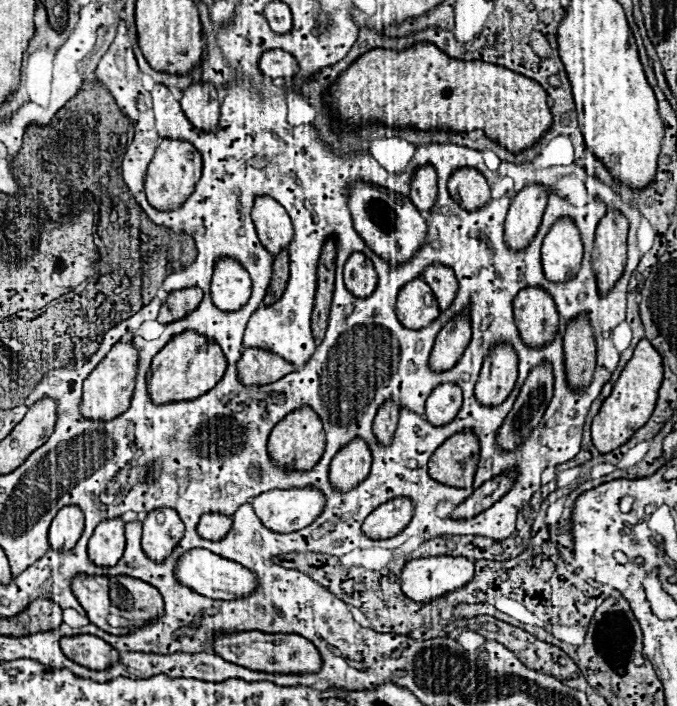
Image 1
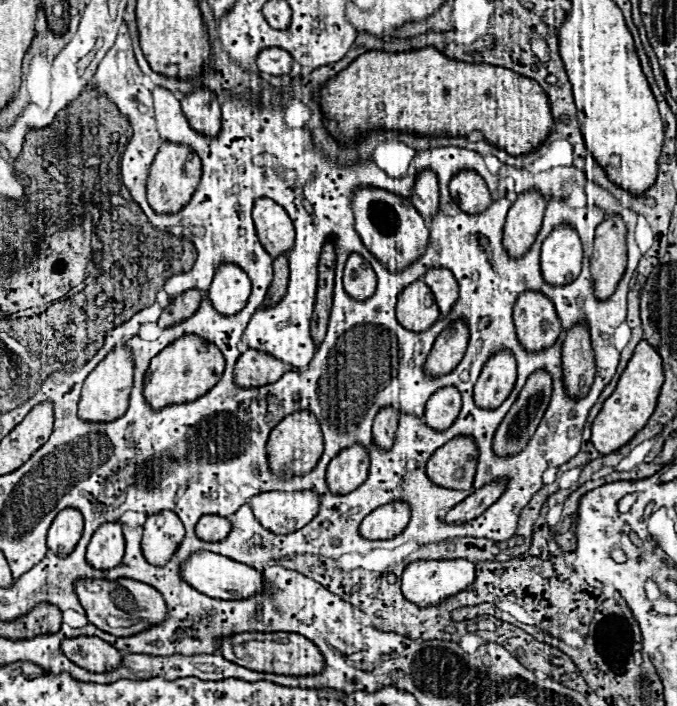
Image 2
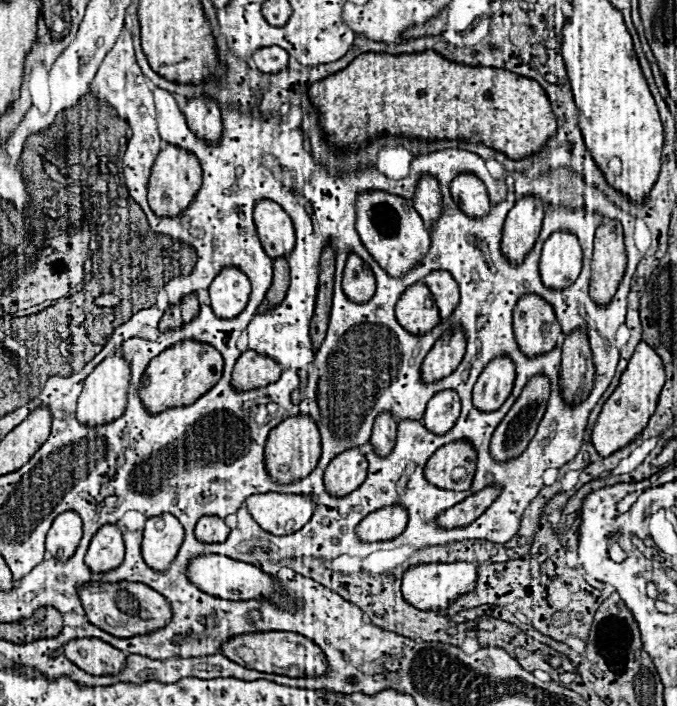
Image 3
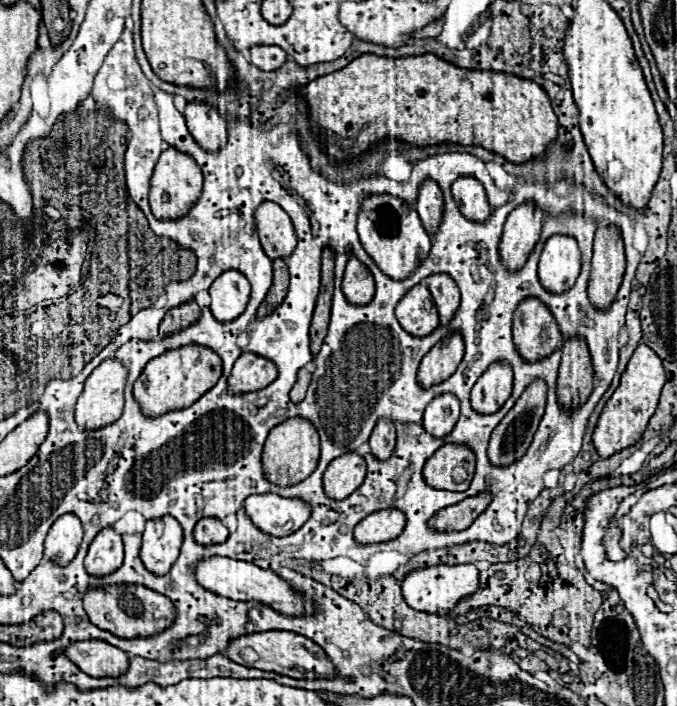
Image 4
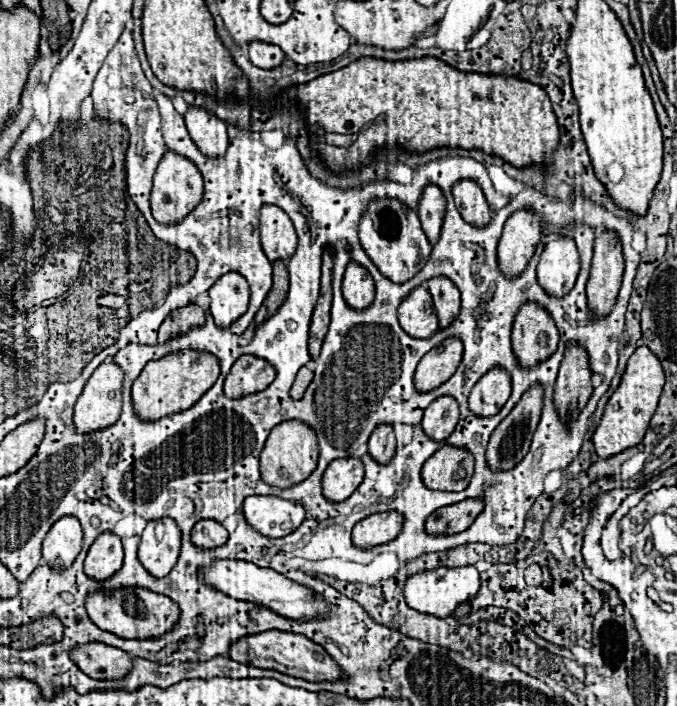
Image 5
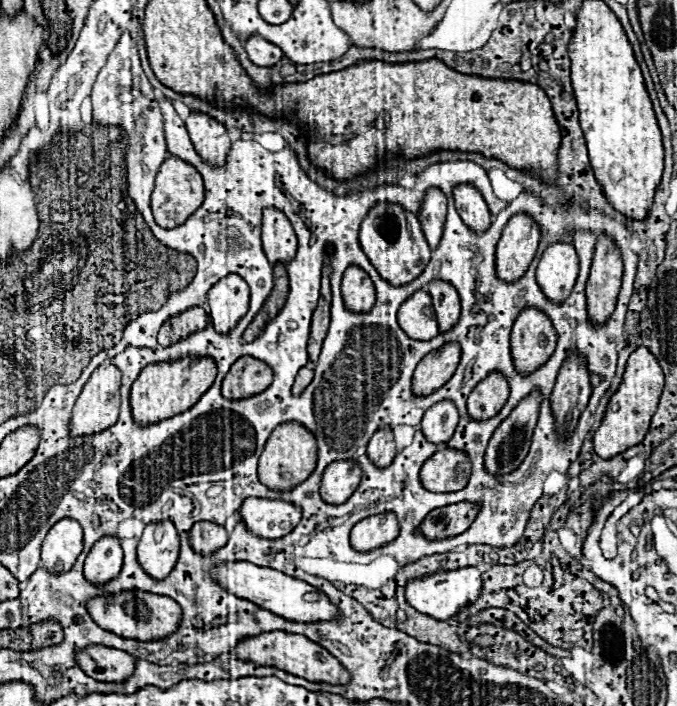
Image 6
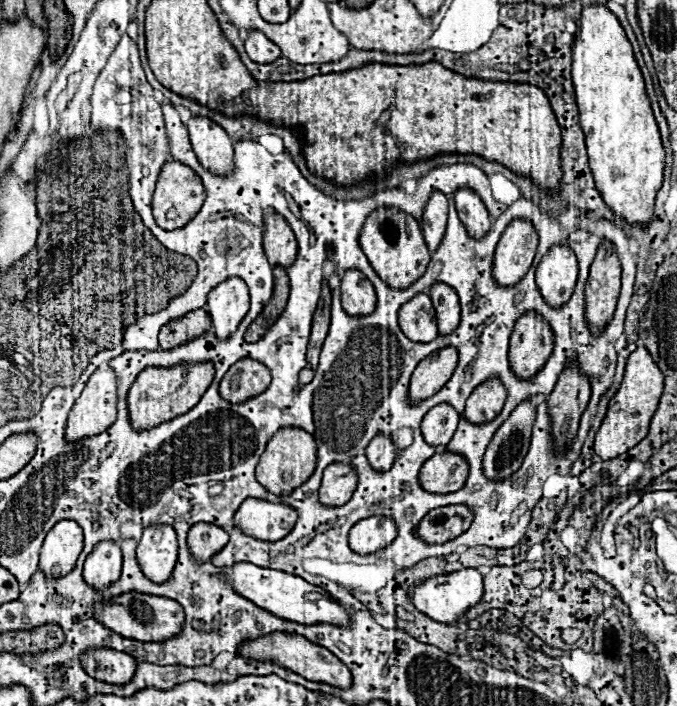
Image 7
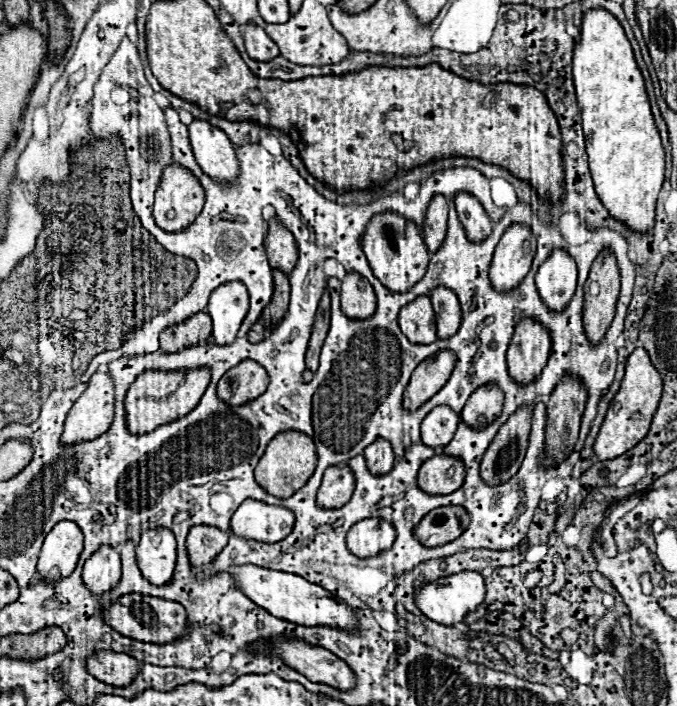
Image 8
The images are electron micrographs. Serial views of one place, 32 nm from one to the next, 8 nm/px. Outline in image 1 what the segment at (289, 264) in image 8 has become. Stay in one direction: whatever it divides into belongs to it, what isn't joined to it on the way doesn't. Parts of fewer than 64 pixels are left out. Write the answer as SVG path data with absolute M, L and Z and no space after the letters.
M258 196L252 206L252 220L264 248L272 254L278 254L282 248L288 248L294 230L286 210L270 196Z

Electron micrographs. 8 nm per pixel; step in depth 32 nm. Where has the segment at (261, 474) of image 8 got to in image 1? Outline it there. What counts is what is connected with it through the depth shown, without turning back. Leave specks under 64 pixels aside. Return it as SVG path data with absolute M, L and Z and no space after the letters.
M302 406L290 412L284 420L280 420L272 428L270 440L268 440L268 452L276 464L284 468L292 468L292 470L302 470L302 472L312 470L318 464L318 460L324 454L324 446L326 446L324 424L310 406Z

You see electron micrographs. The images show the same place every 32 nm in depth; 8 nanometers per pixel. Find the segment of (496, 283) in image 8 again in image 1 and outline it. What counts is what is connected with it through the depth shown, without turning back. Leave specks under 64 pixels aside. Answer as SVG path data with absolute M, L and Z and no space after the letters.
M528 184L516 194L504 224L504 238L510 248L524 248L536 236L546 200L548 194L542 184Z

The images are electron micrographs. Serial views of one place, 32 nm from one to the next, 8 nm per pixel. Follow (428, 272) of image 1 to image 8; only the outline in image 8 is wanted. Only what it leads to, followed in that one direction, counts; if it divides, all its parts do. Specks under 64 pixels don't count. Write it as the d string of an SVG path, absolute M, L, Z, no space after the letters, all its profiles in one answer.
M436 286L430 292L430 300L434 304L436 312L436 324L438 324L438 338L448 338L460 328L462 312L456 294L446 286Z

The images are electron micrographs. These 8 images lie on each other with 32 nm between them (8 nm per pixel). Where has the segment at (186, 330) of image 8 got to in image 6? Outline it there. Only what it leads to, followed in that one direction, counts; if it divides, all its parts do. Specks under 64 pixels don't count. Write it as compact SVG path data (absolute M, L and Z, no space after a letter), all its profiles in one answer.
M194 306L194 308L188 308L172 318L168 318L160 332L158 332L158 344L160 346L168 346L200 328L206 328L208 326L208 316L204 312L204 308L200 306Z

